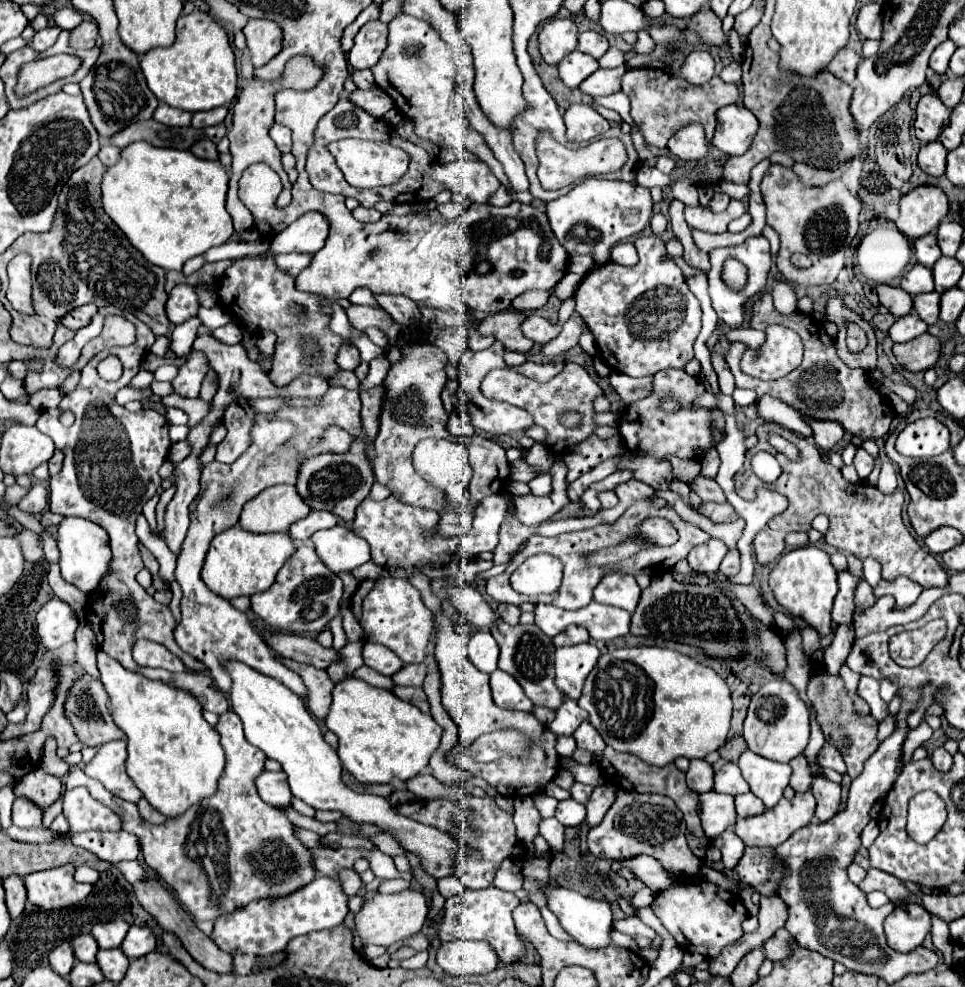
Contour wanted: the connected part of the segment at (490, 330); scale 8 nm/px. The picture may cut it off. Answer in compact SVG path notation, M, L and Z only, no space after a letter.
M519 312L489 314L479 322L477 332L487 334L487 336L495 336L507 350L527 354L535 342L521 334L519 324L523 318L525 318L525 314L519 314Z

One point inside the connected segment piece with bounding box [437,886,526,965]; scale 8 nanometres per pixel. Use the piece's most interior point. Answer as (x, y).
(485, 914)

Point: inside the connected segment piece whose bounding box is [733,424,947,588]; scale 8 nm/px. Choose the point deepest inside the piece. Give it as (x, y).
(865, 522)

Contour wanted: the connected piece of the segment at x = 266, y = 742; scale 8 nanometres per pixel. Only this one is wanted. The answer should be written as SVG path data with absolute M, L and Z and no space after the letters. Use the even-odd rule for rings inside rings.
M227 662L227 670L233 680L231 708L243 722L247 742L257 746L259 750L265 752L267 758L273 758L283 766L285 774L289 776L291 794L295 798L301 798L315 810L337 810L351 822L373 824L385 834L391 834L407 854L415 854L419 858L423 872L433 876L435 880L455 876L457 858L463 852L473 852L471 848L465 848L449 832L401 816L389 804L389 800L381 796L357 794L351 788L347 788L341 780L341 772L339 772L341 760L337 750L323 740L323 732L317 720L295 692L291 692L279 680L263 676L261 672L255 672L253 668L241 662Z

